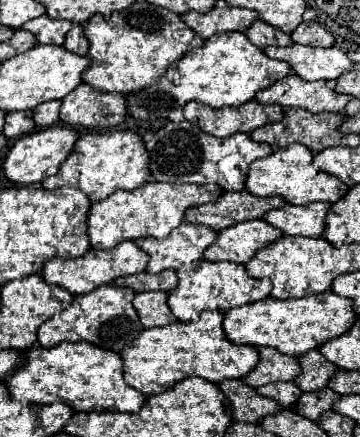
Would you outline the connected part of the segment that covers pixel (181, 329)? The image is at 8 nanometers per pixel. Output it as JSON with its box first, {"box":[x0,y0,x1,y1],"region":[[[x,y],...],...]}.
{"box":[119,311,257,395],"region":[[[203,311],[201,319],[195,323],[171,323],[165,327],[143,329],[131,343],[127,343],[119,355],[123,359],[123,377],[129,387],[135,387],[143,395],[157,395],[169,385],[185,377],[203,377],[211,383],[221,383],[223,379],[241,379],[255,367],[257,349],[245,345],[233,345],[223,335],[223,313]]]}

